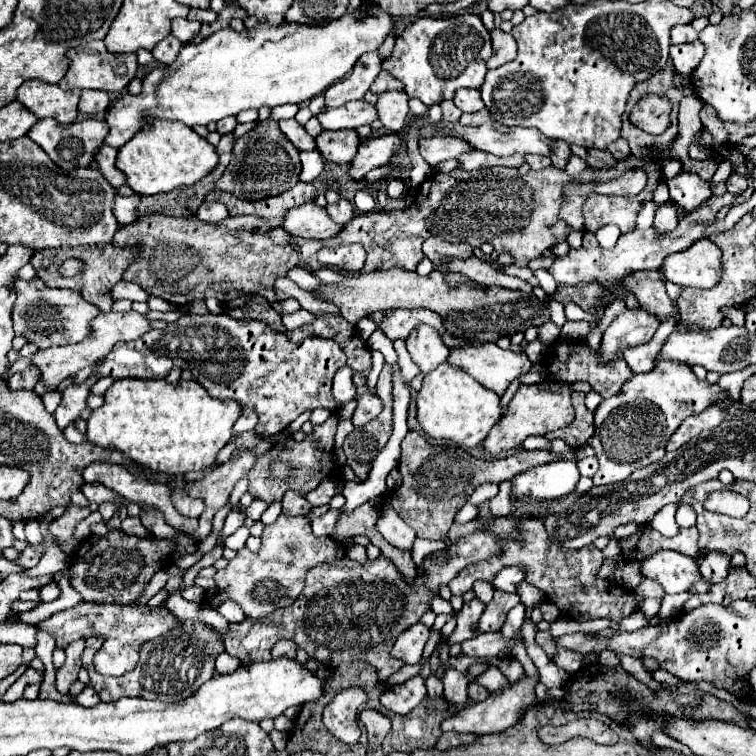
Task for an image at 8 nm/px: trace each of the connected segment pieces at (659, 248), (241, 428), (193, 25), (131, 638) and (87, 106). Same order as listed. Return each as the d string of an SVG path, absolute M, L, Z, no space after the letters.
M725 192L723 196L711 196L707 202L703 202L703 206L685 212L685 216L679 220L677 228L665 234L659 234L653 226L647 230L633 230L627 234L621 234L617 244L611 250L601 248L601 244L597 242L597 236L593 232L585 232L583 236L583 246L579 250L571 250L569 256L565 258L555 258L555 264L549 268L549 272L553 274L553 278L557 280L557 284L561 286L579 286L579 284L587 284L597 280L599 284L603 284L605 288L619 282L623 276L637 272L637 270L657 270L661 268L663 260L679 250L687 250L693 242L697 242L699 238L705 238L705 228L709 224L713 224L717 220L717 214L723 206L733 206L735 198L739 198L741 194L733 194L733 192Z
M243 408L243 414L235 422L235 432L247 432L257 426L257 414L251 408Z
M173 18L171 22L171 34L177 36L181 42L187 42L195 34L199 34L199 28L201 28L199 22L191 22L187 18Z
M79 602L73 608L61 610L57 614L53 614L51 618L43 620L39 624L39 628L47 630L59 648L67 648L73 640L79 640L87 634L99 634L105 636L103 647L100 653L94 657L94 668L97 672L104 676L123 676L127 672L131 672L137 662L139 662L139 648L153 640L159 638L161 634L165 634L167 630L177 628L181 622L179 618L169 612L165 606L139 606L135 602L131 604L99 604L99 602Z
M83 90L79 100L79 112L83 114L97 114L105 112L109 106L109 94L105 90Z

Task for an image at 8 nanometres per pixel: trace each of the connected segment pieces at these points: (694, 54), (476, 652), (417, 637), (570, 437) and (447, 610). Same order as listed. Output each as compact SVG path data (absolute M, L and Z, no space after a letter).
M695 40L691 44L679 44L679 46L671 46L671 60L675 64L675 68L683 68L687 70L687 74L691 74L697 64L703 58L703 44L701 40Z
M487 632L461 642L463 654L471 658L491 658L501 654L503 648L511 650L511 646L513 646L513 640L505 640L501 632Z
M417 622L397 638L397 642L391 648L391 656L405 660L405 664L419 664L427 640L429 640L429 628Z
M573 392L573 406L575 406L573 422L567 424L565 428L547 432L545 434L547 440L561 438L571 448L581 448L581 446L585 446L589 442L591 432L595 430L595 426L593 426L593 412L589 412L587 406L585 406L585 394L583 392Z
M436 596L431 603L431 610L435 614L454 614L454 609L451 606L450 601L442 599L440 596Z

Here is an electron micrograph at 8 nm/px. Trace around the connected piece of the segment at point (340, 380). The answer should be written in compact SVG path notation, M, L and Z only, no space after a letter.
M343 366L343 368L339 368L339 372L333 378L333 398L339 406L355 398L357 390L353 386L351 376L353 376L353 370L349 366Z

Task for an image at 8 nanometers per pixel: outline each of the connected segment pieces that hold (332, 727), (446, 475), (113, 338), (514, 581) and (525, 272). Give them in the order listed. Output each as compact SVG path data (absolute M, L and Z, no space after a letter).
M359 686L347 688L339 692L323 710L323 724L331 734L347 744L355 744L359 740L357 726L357 710L367 702L367 692Z
M411 430L403 442L401 442L401 474L403 484L401 488L393 490L389 496L389 504L395 512L401 514L401 518L413 528L419 538L427 540L443 540L443 536L449 532L455 514L459 508L467 502L467 498L473 494L473 490L485 482L503 482L511 480L513 476L525 472L529 466L539 466L547 462L555 462L559 456L549 450L525 450L521 448L517 454L507 456L503 460L475 460L469 452L465 452L461 446L443 446L443 444L431 444L421 434Z
M105 312L99 314L93 322L91 322L91 338L85 338L83 342L77 344L69 344L69 346L57 346L57 348L47 348L47 350L37 350L31 356L31 362L35 366L41 368L41 382L47 388L57 388L63 380L67 380L69 376L77 374L79 370L83 370L85 366L93 366L97 362L97 358L103 358L103 354L107 354L107 350L111 350L111 346L115 346L115 342L131 342L139 336L143 336L145 332L151 330L151 320L139 312Z
M511 566L511 568L503 568L495 580L493 580L493 586L497 590L503 590L503 592L515 592L515 586L525 578L523 570L519 570L517 566Z
M515 265L504 266L502 271L507 275L516 276L525 281L530 280L534 276L533 272L527 266L526 267L517 267Z

